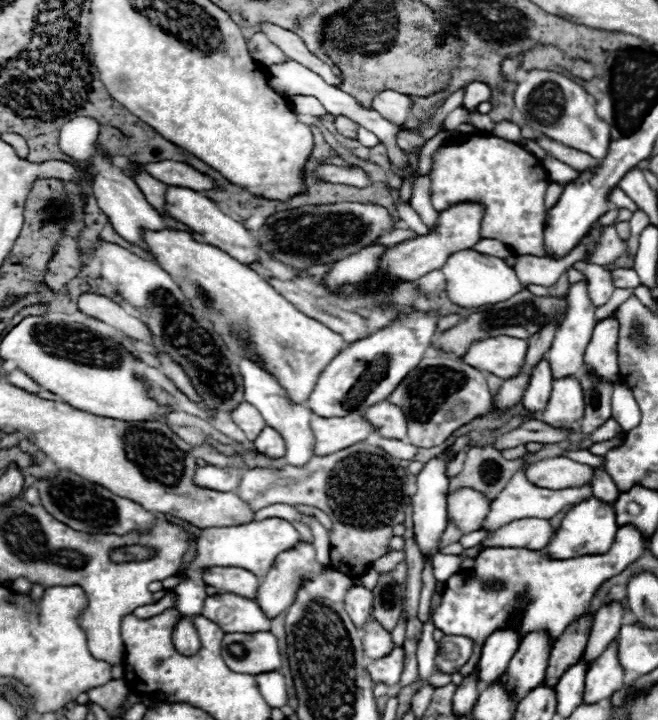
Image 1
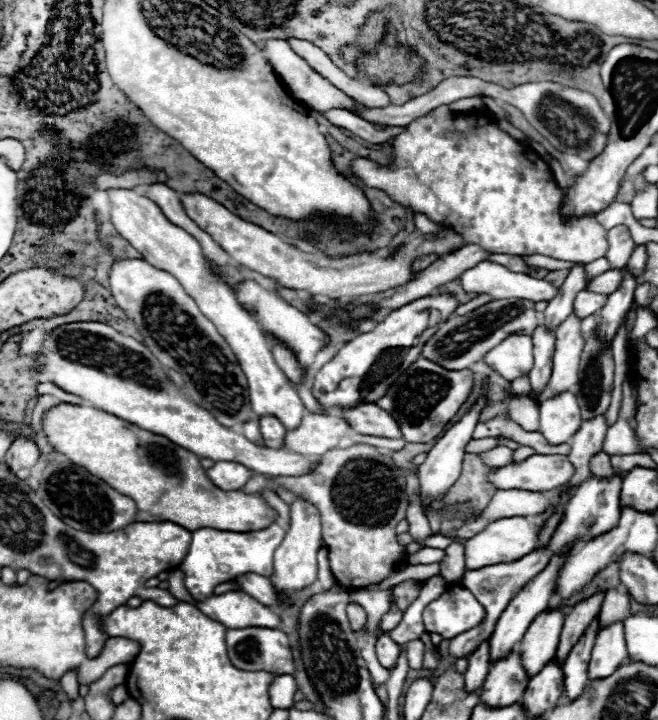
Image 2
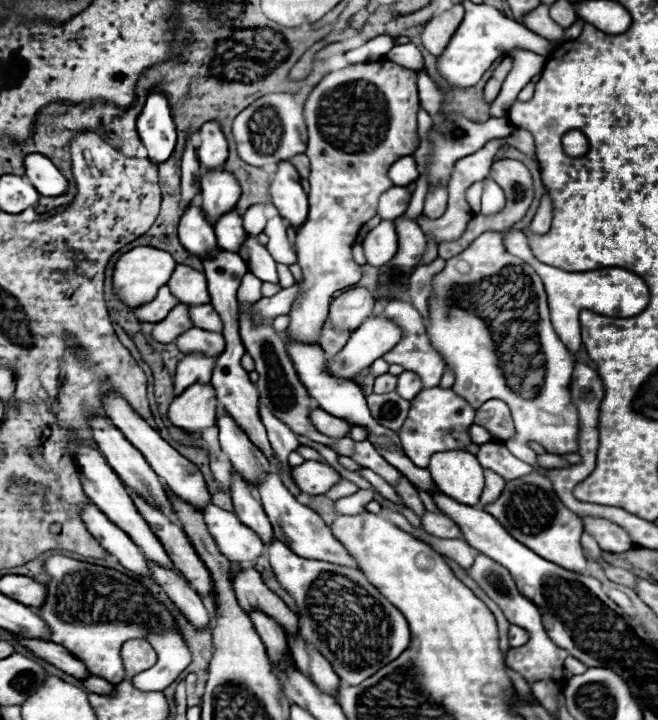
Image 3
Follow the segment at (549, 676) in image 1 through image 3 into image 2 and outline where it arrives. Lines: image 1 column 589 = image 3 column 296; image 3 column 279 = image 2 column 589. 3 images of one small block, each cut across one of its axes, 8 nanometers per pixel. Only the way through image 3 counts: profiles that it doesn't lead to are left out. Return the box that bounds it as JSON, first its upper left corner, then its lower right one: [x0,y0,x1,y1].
[556,592,604,662]

